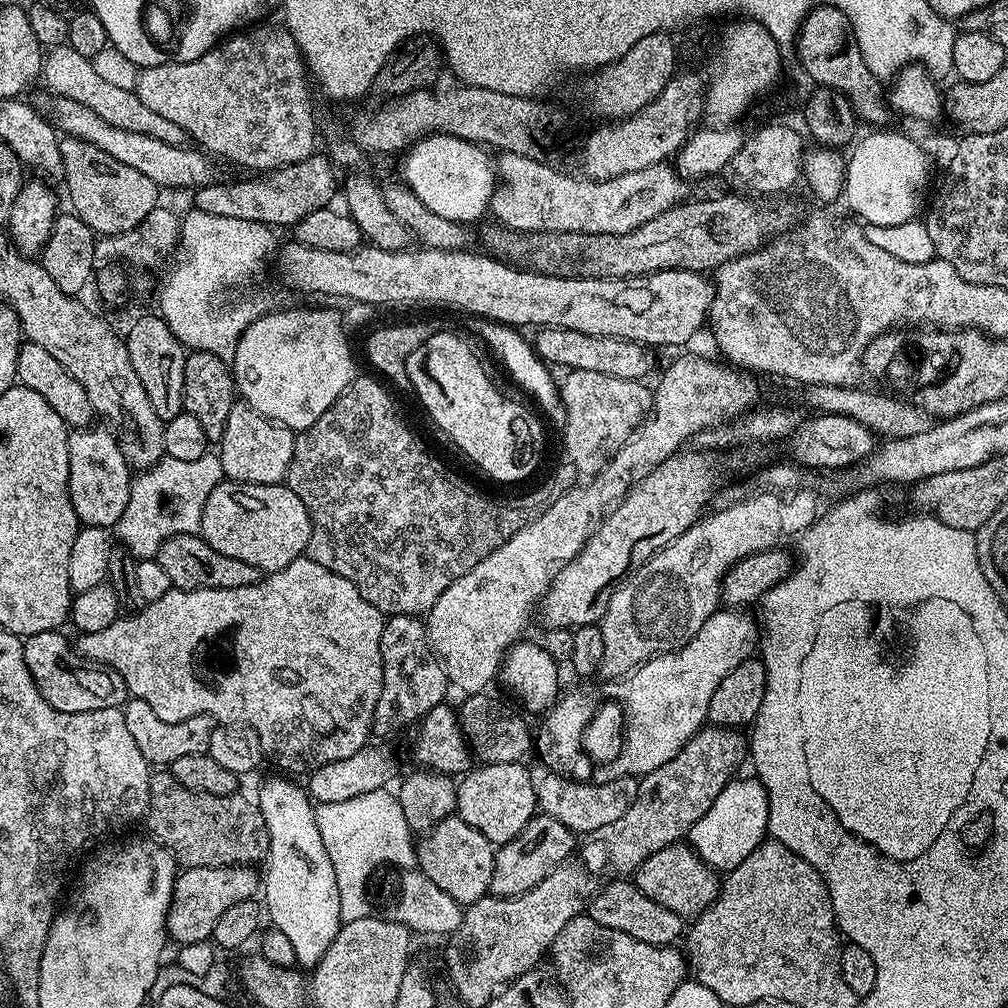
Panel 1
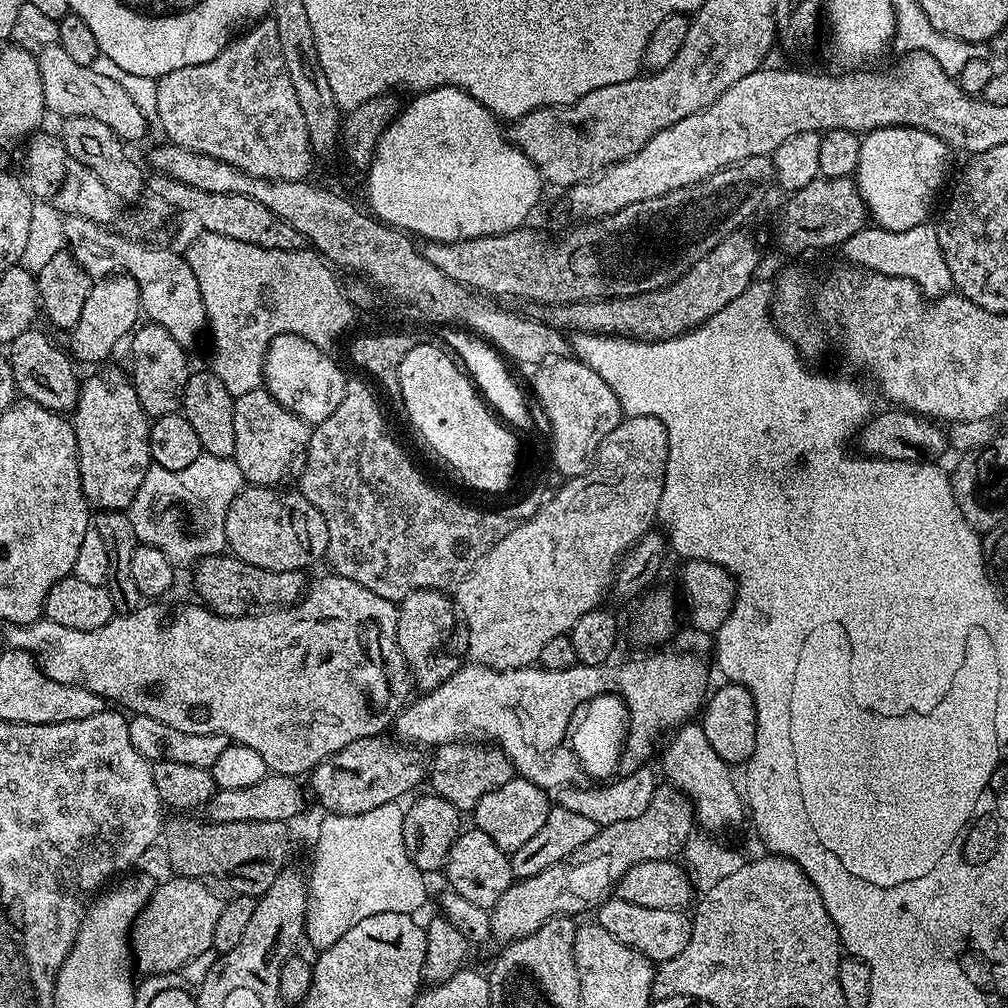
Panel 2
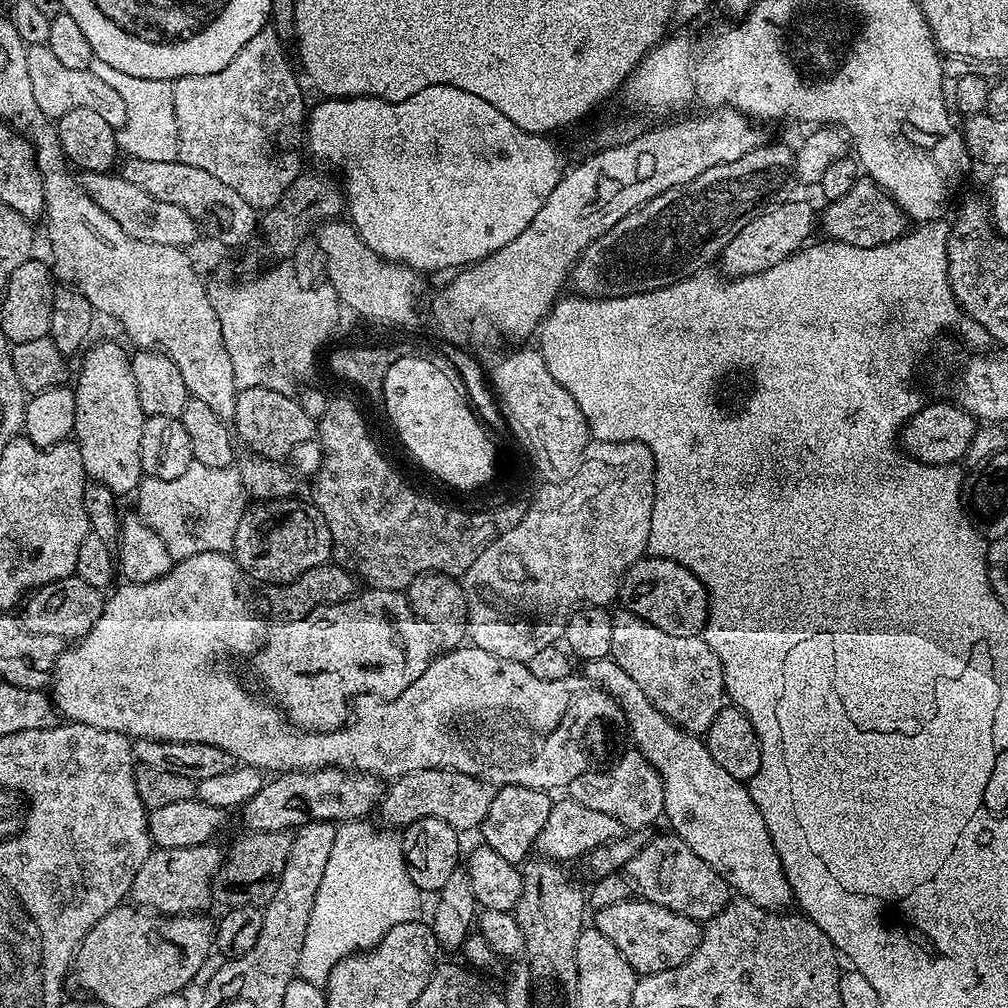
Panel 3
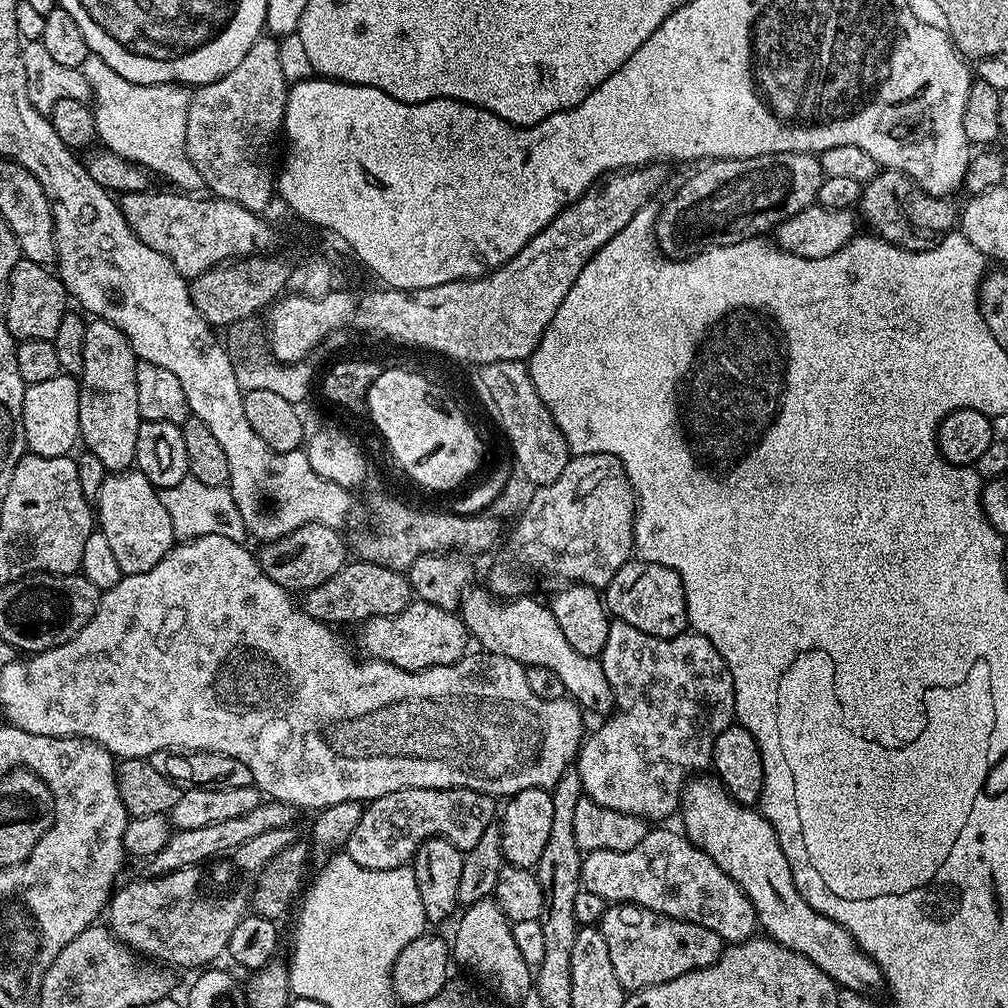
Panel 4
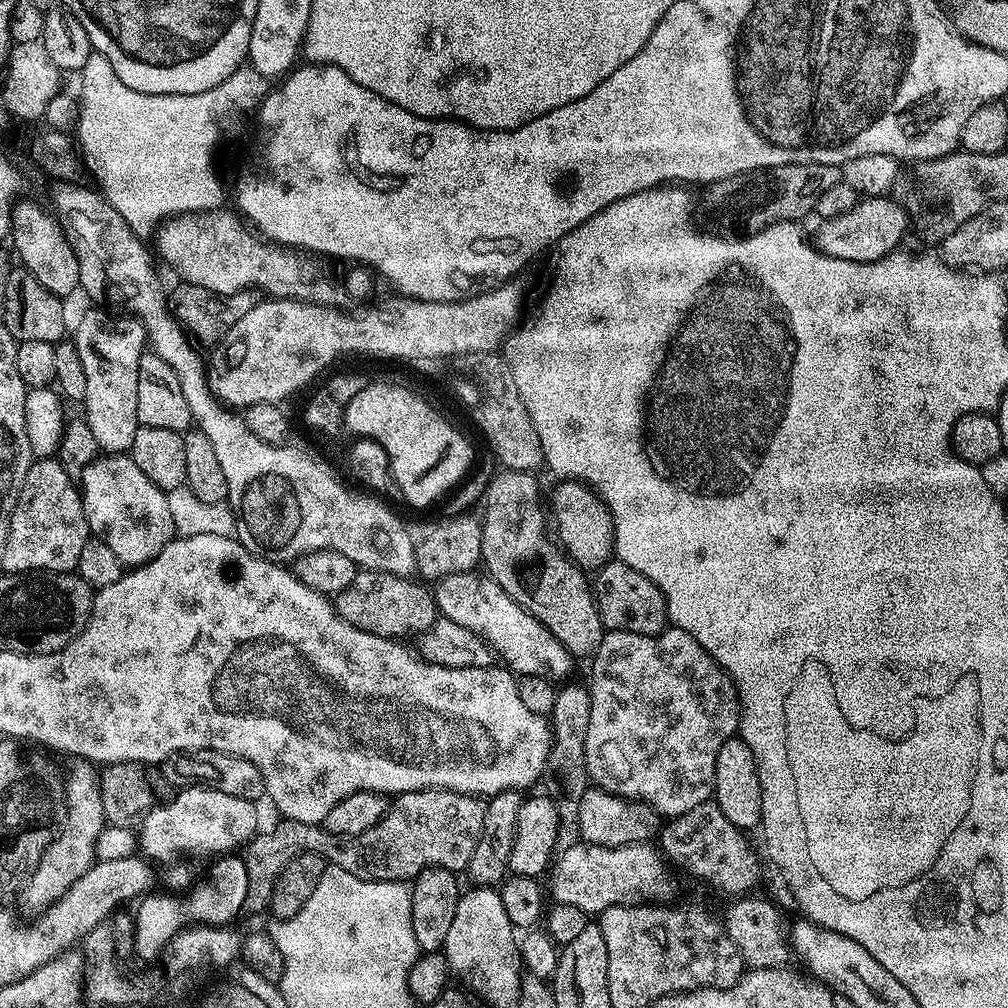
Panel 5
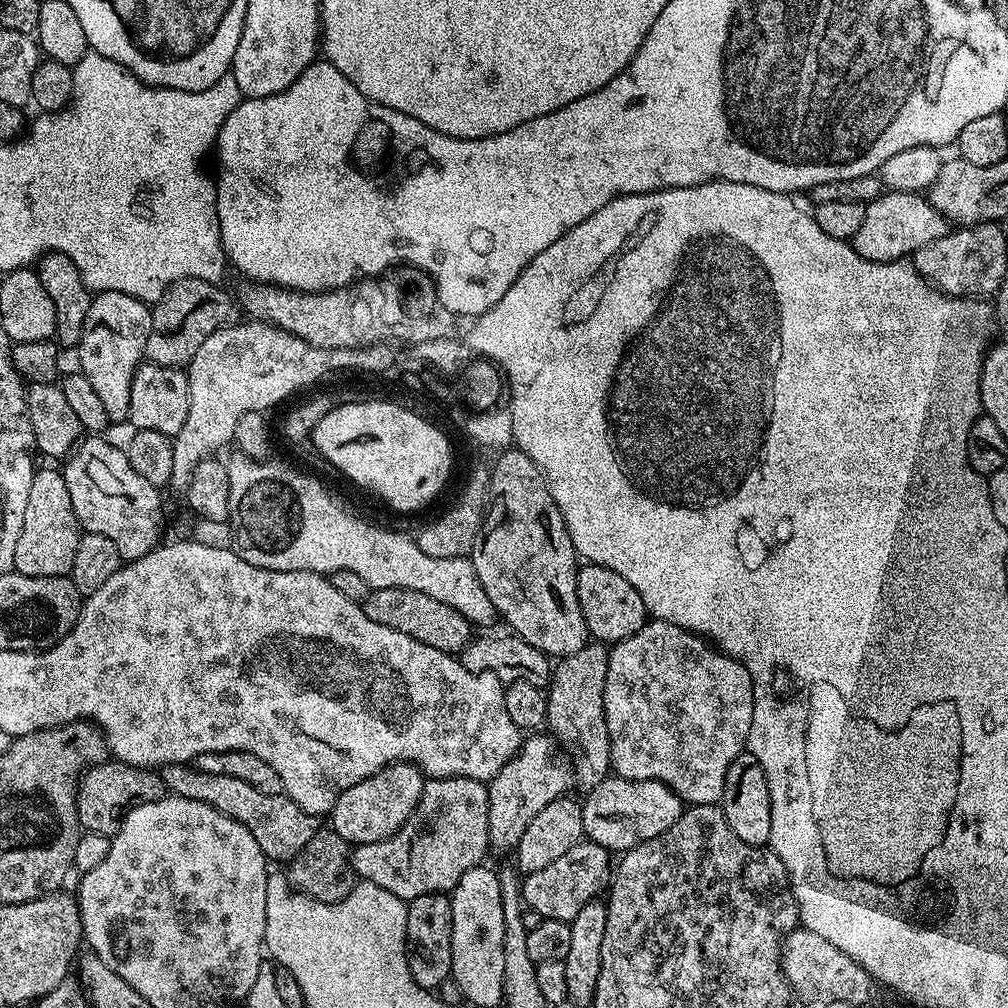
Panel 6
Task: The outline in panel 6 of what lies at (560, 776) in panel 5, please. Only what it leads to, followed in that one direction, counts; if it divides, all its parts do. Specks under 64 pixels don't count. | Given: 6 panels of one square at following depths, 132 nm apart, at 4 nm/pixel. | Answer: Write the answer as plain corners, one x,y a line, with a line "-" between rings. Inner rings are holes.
589,642
582,646
582,650
578,650
569,656
561,656
555,661
554,667
550,672
550,683
546,688
546,695
548,698
548,718
546,721
547,731
550,733
553,740
562,749
563,755
566,757
577,785
581,784
584,790
598,786
598,782
602,782
609,774
612,766
612,759
610,758
610,738
606,730
606,714
604,713
604,687
606,686
606,666
608,665
609,649
600,642

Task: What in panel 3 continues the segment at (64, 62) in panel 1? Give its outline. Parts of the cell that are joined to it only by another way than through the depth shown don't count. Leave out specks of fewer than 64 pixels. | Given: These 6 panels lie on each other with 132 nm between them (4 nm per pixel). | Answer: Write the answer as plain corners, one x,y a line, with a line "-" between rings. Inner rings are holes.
30,44
26,54
26,71
30,73
30,86
34,89
34,102
38,102
38,110
49,118
59,118
66,110
94,110
102,114
106,122
117,130
126,122
126,102
111,86
106,86
102,78
98,78
90,70
73,70
67,68
59,58
48,49
47,44

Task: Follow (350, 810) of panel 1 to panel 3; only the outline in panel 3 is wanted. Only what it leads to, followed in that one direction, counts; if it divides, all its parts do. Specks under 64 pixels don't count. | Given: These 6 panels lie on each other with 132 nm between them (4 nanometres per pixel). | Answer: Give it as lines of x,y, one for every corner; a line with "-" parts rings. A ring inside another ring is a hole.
367,819
349,820
336,829
334,846
326,861
326,874
322,874
322,886
318,886
318,898
314,898
314,910
310,910
310,926
306,926
306,938
302,942
302,954
298,969
299,979
311,984
327,985
328,975
340,960
357,952
371,950
388,931
402,922
417,919
422,893
408,873
404,861
404,845
395,831
376,832

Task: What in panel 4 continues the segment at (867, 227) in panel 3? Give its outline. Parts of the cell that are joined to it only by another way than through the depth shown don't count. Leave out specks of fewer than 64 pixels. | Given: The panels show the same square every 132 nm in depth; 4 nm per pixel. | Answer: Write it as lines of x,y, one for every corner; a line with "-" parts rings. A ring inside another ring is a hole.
877,171
876,177
860,189
858,216
880,239
911,252
930,250
958,224
958,208
951,199
923,192
905,172

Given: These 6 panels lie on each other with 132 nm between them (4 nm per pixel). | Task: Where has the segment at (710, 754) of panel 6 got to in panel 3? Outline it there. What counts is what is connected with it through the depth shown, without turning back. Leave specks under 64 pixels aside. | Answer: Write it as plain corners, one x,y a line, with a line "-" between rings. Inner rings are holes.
619,611
612,612
614,638
611,659
616,660
618,666
622,666
622,670
626,670
626,674
634,678
634,682
638,682
638,686
642,686
642,694
646,694
646,698
650,698
664,716
681,726
700,728
696,730
708,729
710,722
714,722
714,718
718,718
718,714
726,706
724,671
722,662
718,662
718,654
710,650
703,635
678,638
678,634
666,634
666,630
658,630
658,626
638,618
630,611
-
629,750
613,768
605,772
585,770
581,776
574,778
566,789
567,799
578,802
578,806
587,806
601,814
610,814
618,818
625,830
644,830
647,824
664,816
664,784
660,776
650,766
648,759
635,750

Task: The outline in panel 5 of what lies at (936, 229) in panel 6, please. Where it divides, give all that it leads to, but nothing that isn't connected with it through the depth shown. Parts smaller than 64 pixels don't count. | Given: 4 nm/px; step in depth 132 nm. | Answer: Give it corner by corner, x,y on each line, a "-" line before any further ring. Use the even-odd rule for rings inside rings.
891,195
866,196
857,199
854,210
846,210
846,214
838,214
838,218
825,220
819,226
821,228
814,235
814,244
819,251
846,262
869,264
897,251
903,245
900,243
908,228
910,232
910,217
899,200

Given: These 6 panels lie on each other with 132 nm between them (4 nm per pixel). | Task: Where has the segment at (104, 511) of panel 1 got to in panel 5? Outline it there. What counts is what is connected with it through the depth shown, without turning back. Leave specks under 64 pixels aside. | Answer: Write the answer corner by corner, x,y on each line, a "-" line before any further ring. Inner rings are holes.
104,306
92,309
76,324
74,345
86,372
86,396
82,418
90,426
101,450
108,454
124,454
134,442
138,422
138,362
146,351
143,320
131,314
115,316

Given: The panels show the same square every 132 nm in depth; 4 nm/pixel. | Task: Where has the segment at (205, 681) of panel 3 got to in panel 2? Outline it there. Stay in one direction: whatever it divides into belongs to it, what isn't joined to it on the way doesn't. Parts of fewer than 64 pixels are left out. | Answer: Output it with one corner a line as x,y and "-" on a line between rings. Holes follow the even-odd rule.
660,652
657,656
646,657
645,660
628,660
621,668
612,667
608,664
586,666
578,662
570,670
546,670
539,666
529,666
497,672
495,668
487,668
484,664
468,662
465,668
464,665
457,667
455,674
446,678
437,688
429,688
416,701
413,699
395,717
395,735
401,741
411,742
413,745
491,742
507,754
513,769
523,779
534,782
539,788
555,790
571,785
575,781
572,779
578,775
577,760
570,739
578,713
595,696
615,694
625,702
630,718
630,730
617,773
620,776
629,776
648,762
647,758
653,754
654,741
658,736
663,737
680,725
689,723
695,717
692,715
695,712
697,715
703,709
710,692
708,668
698,657
679,656
676,652

